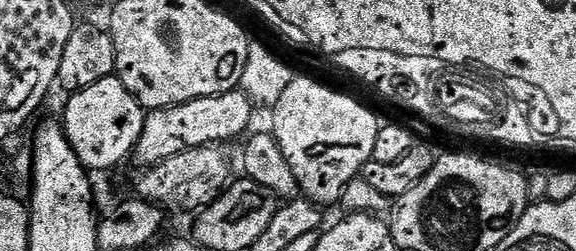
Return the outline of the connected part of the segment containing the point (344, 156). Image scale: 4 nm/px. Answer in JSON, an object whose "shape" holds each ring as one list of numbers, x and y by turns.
{"shape":[[298,75,287,86,287,91,279,97,279,102,271,109,273,125,271,131,283,150,283,158,291,165,291,174,295,174,300,195,312,200,318,206,336,205,341,199,343,190,352,180,358,179,361,168,368,160,373,159,375,134,379,134,381,124,369,108,364,108,357,100,312,80,309,76]]}

